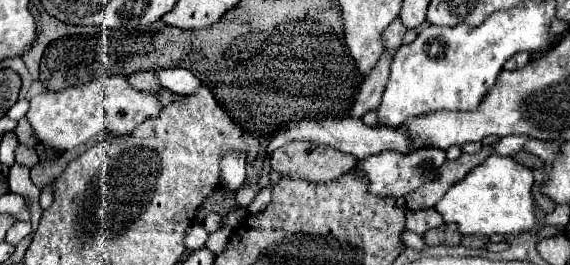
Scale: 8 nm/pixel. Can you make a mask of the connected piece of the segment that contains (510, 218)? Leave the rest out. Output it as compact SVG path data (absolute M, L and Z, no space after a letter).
M489 156L465 178L451 184L441 202L435 204L435 210L443 216L445 224L457 224L461 234L519 236L537 228L535 198L531 194L533 182L533 172L527 166L515 162L509 156Z

